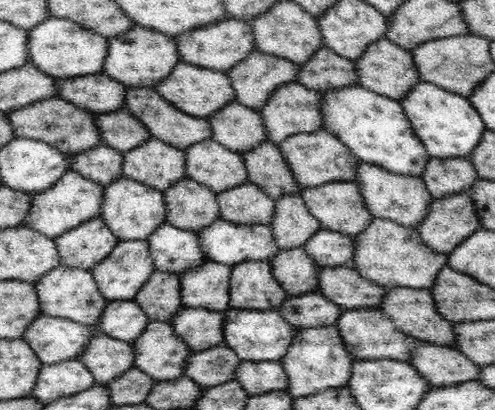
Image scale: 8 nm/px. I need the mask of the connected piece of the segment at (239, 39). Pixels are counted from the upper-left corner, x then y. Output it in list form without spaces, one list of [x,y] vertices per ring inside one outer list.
[[[226,18],[211,25],[194,27],[191,31],[184,31],[172,37],[177,44],[180,61],[224,73],[234,68],[240,60],[246,60],[246,57],[256,52],[251,24],[248,20],[237,18]]]

